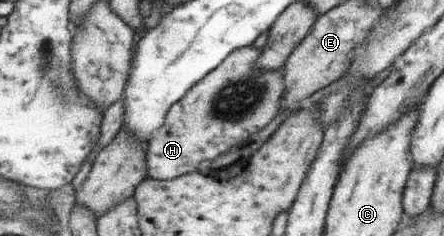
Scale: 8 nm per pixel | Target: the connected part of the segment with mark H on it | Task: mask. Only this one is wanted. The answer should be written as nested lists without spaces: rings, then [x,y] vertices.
[[[251,45],[230,51],[220,66],[208,72],[205,78],[182,96],[179,104],[167,112],[167,124],[151,136],[145,150],[147,175],[155,180],[169,180],[191,173],[197,162],[223,154],[229,146],[243,142],[249,134],[255,134],[271,122],[277,112],[277,104],[282,99],[282,67],[275,70],[255,67],[260,49]]]

